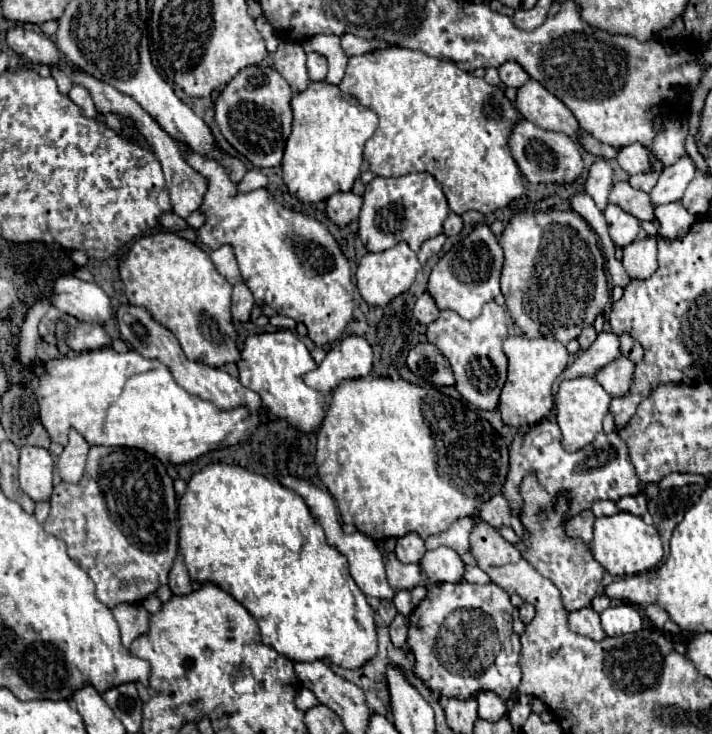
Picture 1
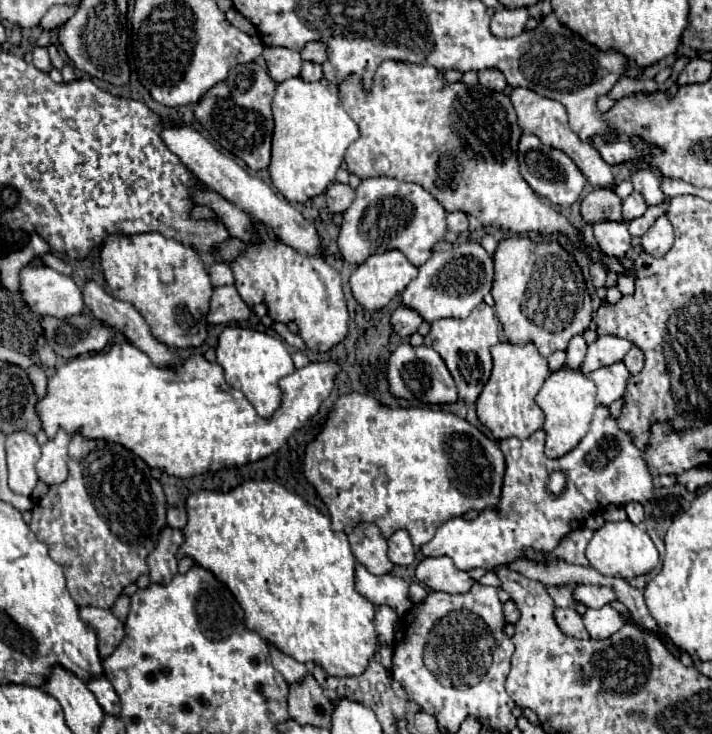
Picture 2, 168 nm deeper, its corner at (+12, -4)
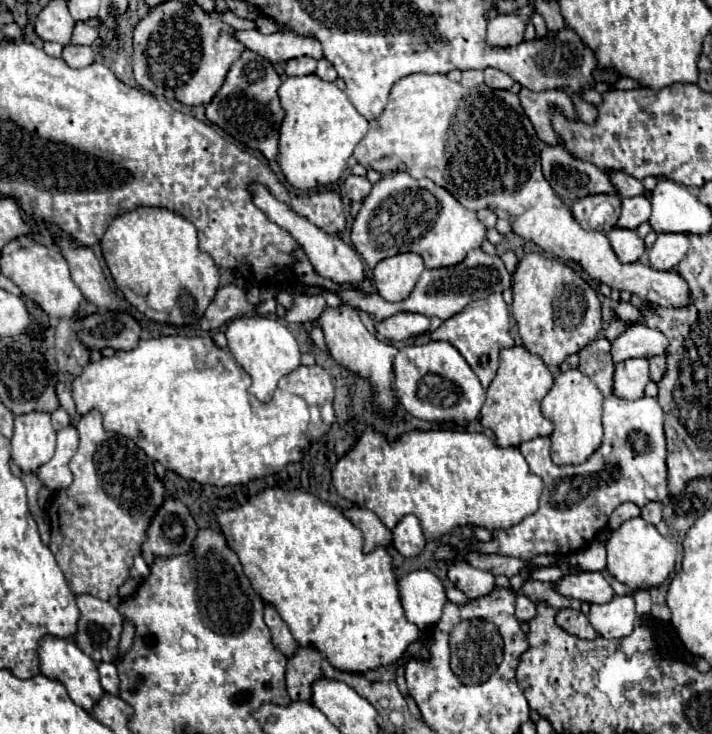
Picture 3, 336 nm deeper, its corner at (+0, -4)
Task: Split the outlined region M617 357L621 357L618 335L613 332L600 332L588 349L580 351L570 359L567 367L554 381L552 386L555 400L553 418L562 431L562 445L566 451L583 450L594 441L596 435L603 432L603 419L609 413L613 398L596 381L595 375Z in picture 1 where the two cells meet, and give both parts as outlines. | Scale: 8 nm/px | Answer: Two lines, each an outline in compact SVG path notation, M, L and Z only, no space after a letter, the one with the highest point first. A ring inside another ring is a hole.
M600 332L592 345L575 354L567 367L558 375L552 386L553 396L557 395L564 380L575 377L593 377L617 357L621 357L620 340L613 332Z
M575 377L564 380L554 396L553 418L562 431L562 445L568 452L577 452L588 447L596 435L603 432L603 419L609 413L612 397L593 377Z

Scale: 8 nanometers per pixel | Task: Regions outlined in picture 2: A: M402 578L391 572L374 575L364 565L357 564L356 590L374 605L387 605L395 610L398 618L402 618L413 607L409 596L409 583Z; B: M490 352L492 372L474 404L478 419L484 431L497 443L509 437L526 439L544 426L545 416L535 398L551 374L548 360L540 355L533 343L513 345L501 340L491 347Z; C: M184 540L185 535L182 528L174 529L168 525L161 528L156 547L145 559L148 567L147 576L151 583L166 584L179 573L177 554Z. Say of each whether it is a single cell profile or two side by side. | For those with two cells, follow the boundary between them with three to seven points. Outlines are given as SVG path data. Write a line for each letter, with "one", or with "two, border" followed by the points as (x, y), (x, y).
A: one
B: one
C: one

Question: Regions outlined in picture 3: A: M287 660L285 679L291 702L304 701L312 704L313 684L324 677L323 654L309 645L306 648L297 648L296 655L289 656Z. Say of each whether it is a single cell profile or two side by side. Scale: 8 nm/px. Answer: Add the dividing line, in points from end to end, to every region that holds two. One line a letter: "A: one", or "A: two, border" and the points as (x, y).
A: one

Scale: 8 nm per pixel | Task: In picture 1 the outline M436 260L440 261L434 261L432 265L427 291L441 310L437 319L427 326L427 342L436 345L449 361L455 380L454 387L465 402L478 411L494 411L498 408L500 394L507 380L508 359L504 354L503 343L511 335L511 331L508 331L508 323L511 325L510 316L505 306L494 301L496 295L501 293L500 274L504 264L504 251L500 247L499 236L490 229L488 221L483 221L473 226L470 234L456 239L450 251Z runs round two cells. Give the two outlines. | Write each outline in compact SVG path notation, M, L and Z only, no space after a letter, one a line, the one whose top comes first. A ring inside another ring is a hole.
M488 221L476 224L470 234L456 239L452 248L433 263L427 282L427 291L434 298L438 309L451 310L463 319L474 319L481 315L483 305L501 293L500 274L504 264L504 251L499 236L490 229Z
M492 300L483 305L481 315L474 319L463 319L455 311L440 310L437 319L427 326L427 342L436 345L449 361L455 380L454 387L465 402L478 411L494 411L498 408L500 394L507 380L508 359L504 354L503 343L511 335L508 323L511 325L505 306Z

